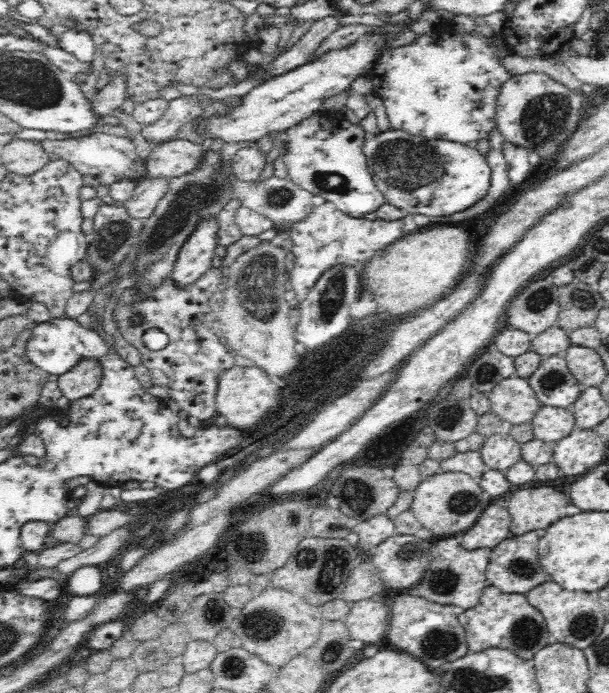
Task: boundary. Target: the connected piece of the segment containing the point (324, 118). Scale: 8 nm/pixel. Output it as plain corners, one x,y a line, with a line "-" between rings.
330,111
322,115
315,113
289,128
284,133
288,152
283,156
288,170
288,177
300,187
309,190
317,200
334,203
338,209
350,217
372,217
376,210
385,202
385,196
378,190
368,173
365,156
361,144
365,141
362,127
351,123
340,111

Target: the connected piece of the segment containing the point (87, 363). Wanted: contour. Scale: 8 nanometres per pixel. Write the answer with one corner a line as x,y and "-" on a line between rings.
82,360
69,372
58,376
58,387
70,401
75,401
92,395
100,385
103,370
96,360

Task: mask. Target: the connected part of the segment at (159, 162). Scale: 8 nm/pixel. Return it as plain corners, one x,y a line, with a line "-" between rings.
171,139
154,144
146,158
146,176
176,178
200,169
209,148
190,140

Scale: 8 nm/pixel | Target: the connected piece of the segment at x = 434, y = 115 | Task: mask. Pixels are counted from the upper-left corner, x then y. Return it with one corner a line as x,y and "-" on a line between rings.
442,16
428,32
411,34
399,47
382,50
367,75
373,84
373,93
382,99
390,128
430,140
446,140
471,146
480,140
488,140
492,132
499,130
496,124
498,96
504,84
516,75
504,65
496,40
498,35
495,33
482,36
475,31
458,32
452,17
447,20

